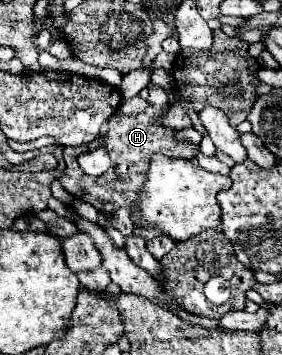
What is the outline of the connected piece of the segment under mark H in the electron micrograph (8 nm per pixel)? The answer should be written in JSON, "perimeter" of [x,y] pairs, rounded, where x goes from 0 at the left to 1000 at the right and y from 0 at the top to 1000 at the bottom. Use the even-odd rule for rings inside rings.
{"perimeter":[[[521,296],[521,307],[493,324],[401,324],[387,335],[387,369],[379,386],[365,392],[365,414],[379,414],[387,437],[394,437],[394,470],[351,493],[351,499],[323,499],[309,487],[287,482],[273,442],[287,431],[301,431],[309,420],[344,414],[344,397],[358,397],[358,386],[344,386],[330,403],[309,403],[301,414],[223,414],[223,448],[238,459],[230,487],[216,493],[216,521],[223,532],[259,549],[280,555],[309,572],[323,572],[351,600],[379,600],[379,606],[408,606],[408,594],[422,589],[450,589],[465,600],[465,623],[493,639],[500,617],[486,617],[486,538],[479,538],[479,510],[514,510],[514,487],[528,482],[528,448],[550,431],[578,431],[578,437],[606,437],[606,442],[656,442],[656,448],[691,448],[706,431],[706,408],[684,408],[670,397],[628,397],[621,392],[621,363],[578,358],[571,352],[571,330],[592,318],[592,296],[585,301],[550,301],[550,296]]]}

